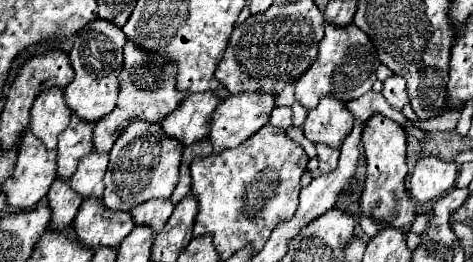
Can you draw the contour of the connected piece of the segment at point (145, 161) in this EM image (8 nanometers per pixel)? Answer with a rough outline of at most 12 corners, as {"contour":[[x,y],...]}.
{"contour":[[130,123],[110,151],[102,203],[168,199],[182,145]]}

